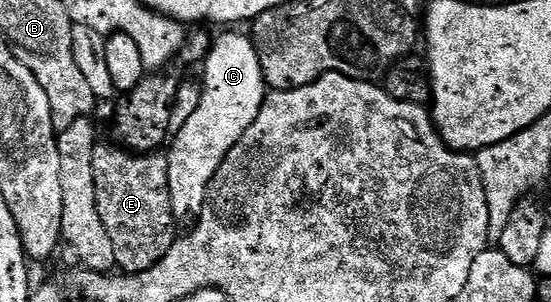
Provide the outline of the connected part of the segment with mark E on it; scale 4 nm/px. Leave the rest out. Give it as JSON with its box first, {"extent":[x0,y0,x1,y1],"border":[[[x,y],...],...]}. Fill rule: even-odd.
{"extent":[95,143,179,274],"border":[[[98,143],[95,147],[95,203],[99,207],[99,219],[103,219],[103,227],[107,227],[107,235],[115,247],[117,269],[122,274],[142,273],[155,263],[159,263],[171,251],[173,242],[179,236],[178,218],[173,215],[171,191],[167,179],[168,156],[156,153],[130,153],[116,143]]]}

